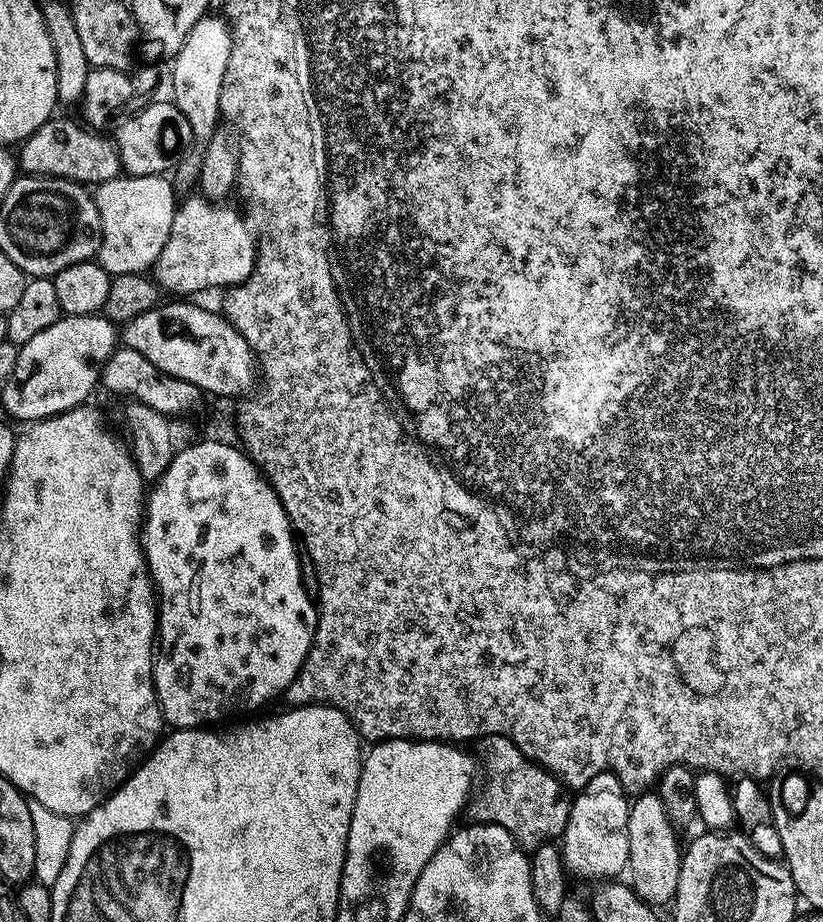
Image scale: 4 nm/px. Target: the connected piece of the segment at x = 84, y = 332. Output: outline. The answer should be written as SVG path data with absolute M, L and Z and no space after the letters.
M103 314L64 316L58 322L54 322L54 326L46 326L46 330L42 330L42 334L34 334L34 338L30 338L30 342L19 345L14 374L2 389L5 410L20 420L28 420L24 422L35 422L69 412L72 408L81 407L87 401L84 399L95 390L96 384L98 388L104 364L110 359L117 347L117 325Z

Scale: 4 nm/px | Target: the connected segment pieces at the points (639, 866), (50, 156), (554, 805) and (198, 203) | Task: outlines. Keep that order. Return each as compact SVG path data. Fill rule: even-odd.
M655 791L637 795L628 810L628 868L632 872L631 883L641 900L649 905L675 901L680 873L682 843L664 804Z
M47 120L41 128L34 130L18 148L18 168L29 176L58 176L73 180L75 184L95 186L114 180L122 172L119 151L111 139L104 134L79 128L72 120Z
M500 736L496 752L488 756L488 776L492 776L492 780L488 780L488 792L484 792L484 800L480 800L480 812L488 816L485 824L502 826L525 850L535 850L563 833L570 800L564 797L561 781L545 765L525 756L512 740Z
M195 194L196 196L192 196L188 201L183 201L182 204L182 214L178 214L174 218L174 222L172 223L172 233L170 234L170 238L166 242L166 246L162 250L162 254L156 259L154 265L154 279L157 284L160 285L161 289L167 290L168 288L172 292L204 292L207 288L220 288L219 290L228 290L233 286L240 284L242 281L247 280L248 275L252 273L252 267L256 265L256 253L258 251L257 241L252 240L252 236L248 233L248 228L244 225L244 220L239 216L238 213L235 212L232 208L223 208L223 203L213 202L209 197L203 194Z

